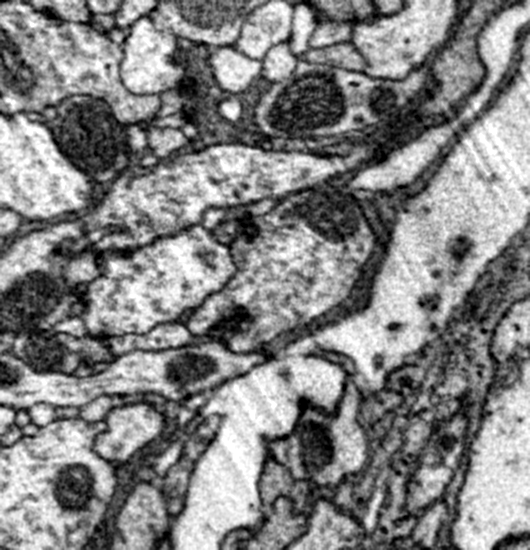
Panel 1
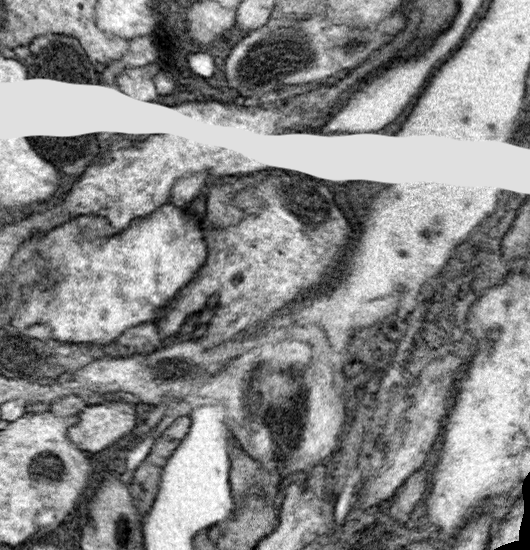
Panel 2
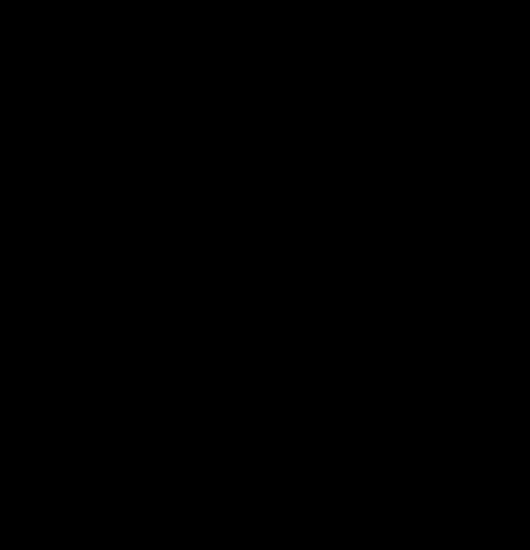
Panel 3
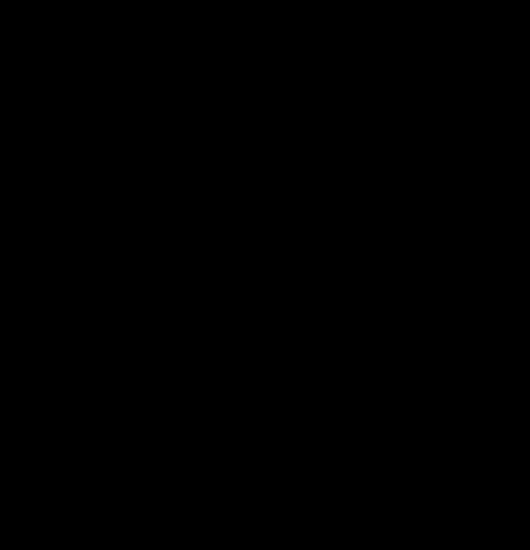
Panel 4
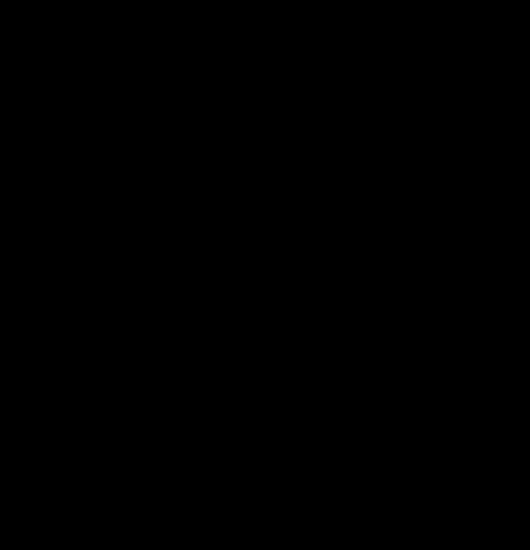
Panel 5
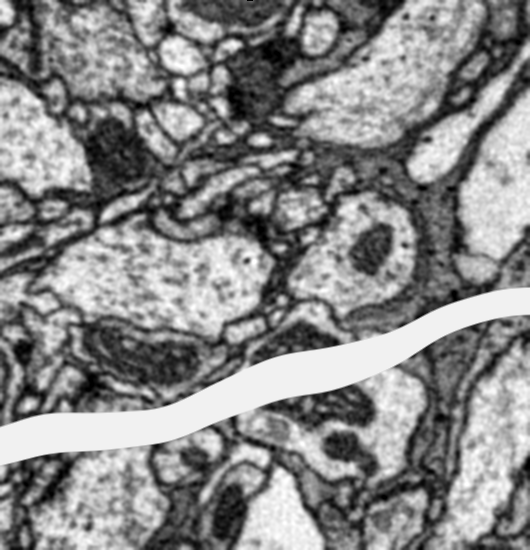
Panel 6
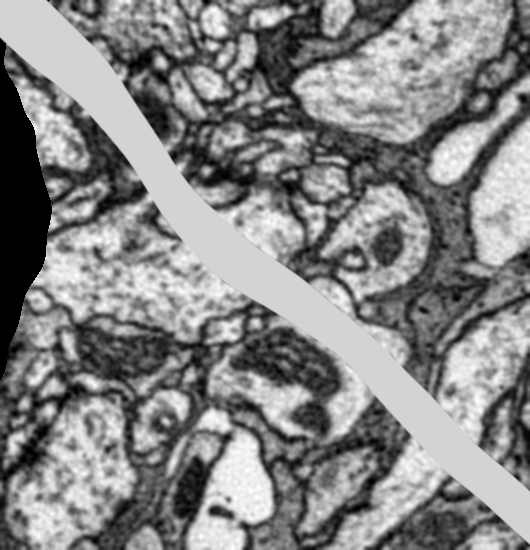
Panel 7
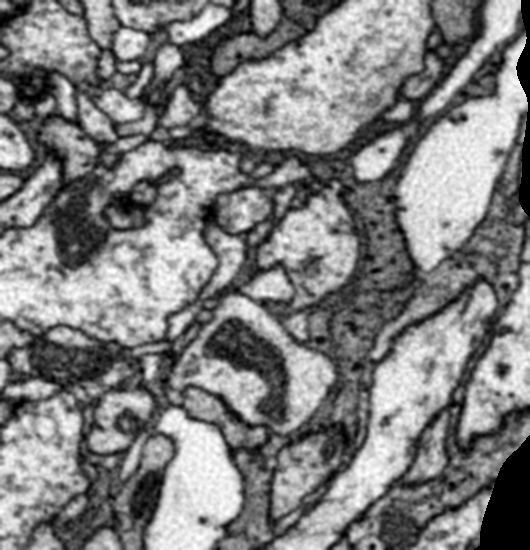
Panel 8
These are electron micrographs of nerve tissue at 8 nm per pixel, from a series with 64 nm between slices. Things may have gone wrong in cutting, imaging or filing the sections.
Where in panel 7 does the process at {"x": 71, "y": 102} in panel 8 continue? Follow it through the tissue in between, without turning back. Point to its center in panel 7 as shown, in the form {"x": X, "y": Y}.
{"x": 160, "y": 62}

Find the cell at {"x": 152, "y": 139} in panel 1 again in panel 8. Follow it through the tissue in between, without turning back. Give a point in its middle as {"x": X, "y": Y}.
{"x": 119, "y": 109}

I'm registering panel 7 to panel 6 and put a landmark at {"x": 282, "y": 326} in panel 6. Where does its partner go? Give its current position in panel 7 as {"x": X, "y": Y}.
{"x": 264, "y": 333}

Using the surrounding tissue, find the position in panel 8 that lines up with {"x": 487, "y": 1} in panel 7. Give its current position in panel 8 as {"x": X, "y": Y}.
{"x": 400, "y": 15}

